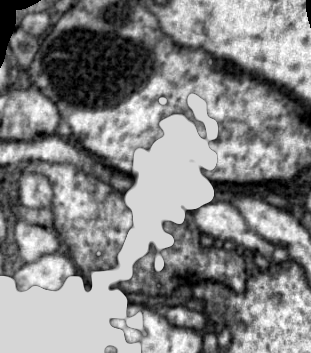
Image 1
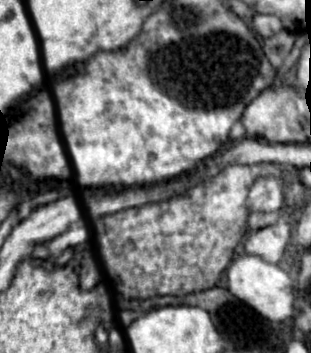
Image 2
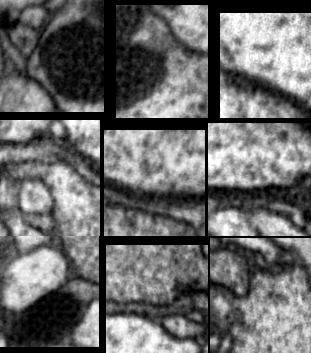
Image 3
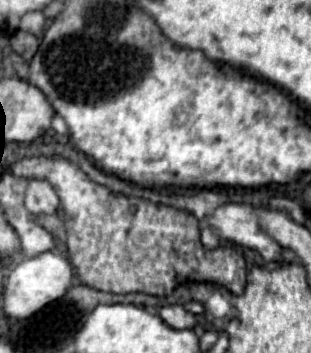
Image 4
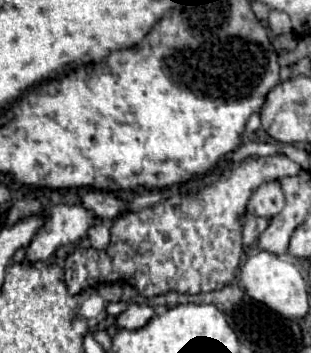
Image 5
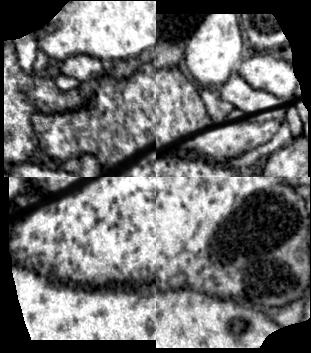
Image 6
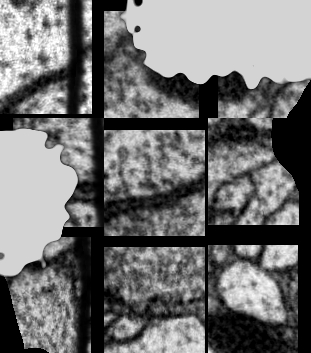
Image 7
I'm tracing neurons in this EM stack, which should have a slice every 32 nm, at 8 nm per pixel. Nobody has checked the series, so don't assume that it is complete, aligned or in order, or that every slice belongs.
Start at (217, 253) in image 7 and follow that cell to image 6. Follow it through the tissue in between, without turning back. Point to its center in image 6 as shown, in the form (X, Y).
(218, 108)

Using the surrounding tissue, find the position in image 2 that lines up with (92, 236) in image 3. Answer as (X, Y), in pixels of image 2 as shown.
(203, 245)

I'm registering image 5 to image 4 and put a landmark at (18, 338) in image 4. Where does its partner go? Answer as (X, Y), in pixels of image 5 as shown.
(292, 338)

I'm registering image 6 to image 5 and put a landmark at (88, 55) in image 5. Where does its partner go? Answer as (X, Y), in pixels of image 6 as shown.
(152, 292)

